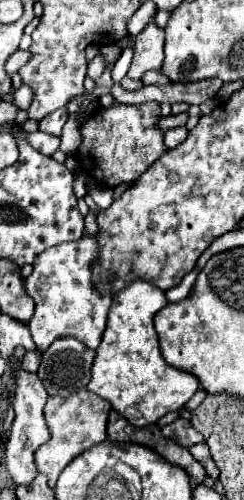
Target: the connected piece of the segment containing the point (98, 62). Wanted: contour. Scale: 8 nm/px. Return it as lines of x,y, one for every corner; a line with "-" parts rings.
98,54
98,56
88,64
88,72
86,72
86,76
92,78
92,80
98,80
102,72
104,72
104,60
102,60
102,56

